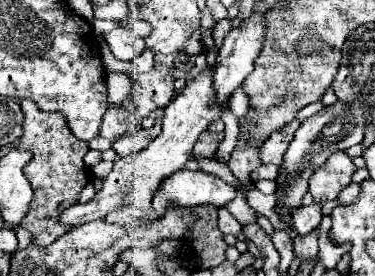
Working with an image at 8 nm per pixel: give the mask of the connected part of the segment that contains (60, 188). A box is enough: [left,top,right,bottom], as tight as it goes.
[17,100,91,246]

